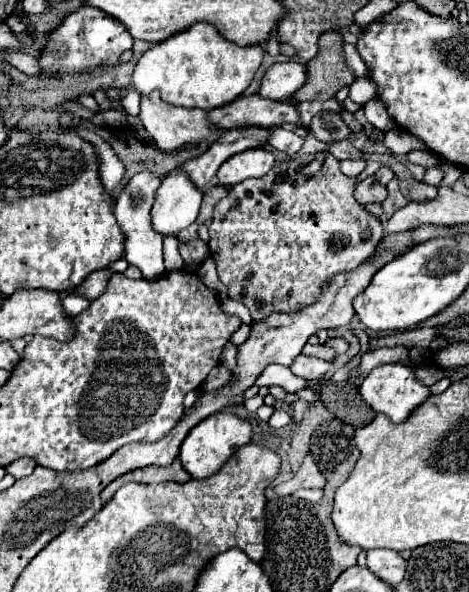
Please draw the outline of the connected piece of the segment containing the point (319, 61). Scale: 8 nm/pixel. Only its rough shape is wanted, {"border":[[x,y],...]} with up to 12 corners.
{"border":[[340,31],[320,37],[308,81],[292,103],[334,97],[356,75],[346,65]]}

